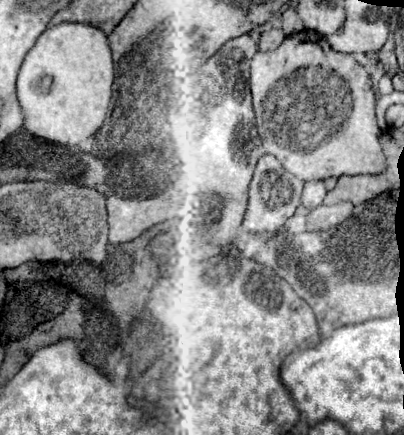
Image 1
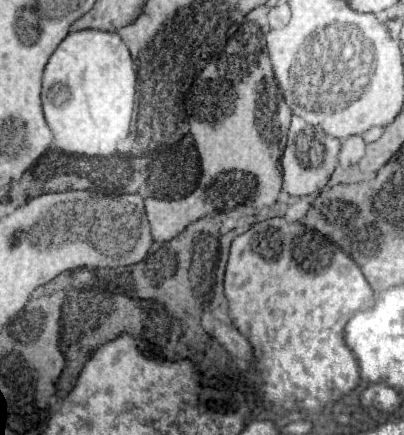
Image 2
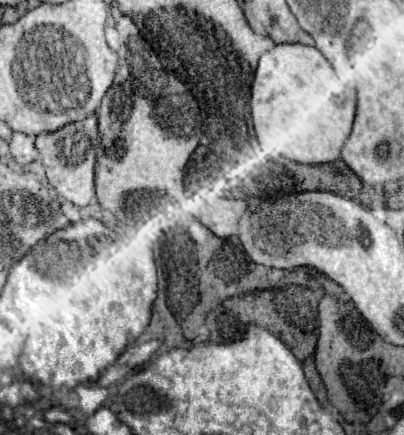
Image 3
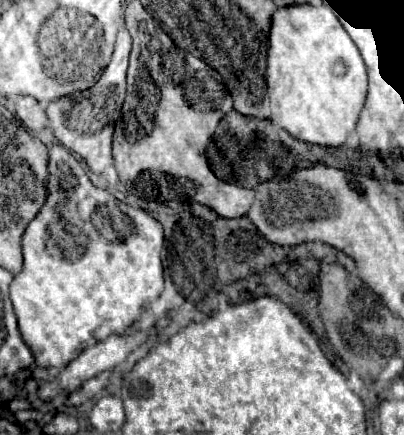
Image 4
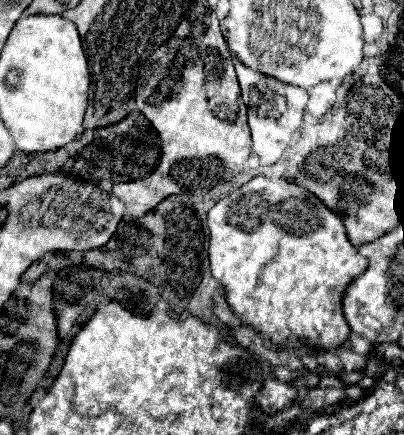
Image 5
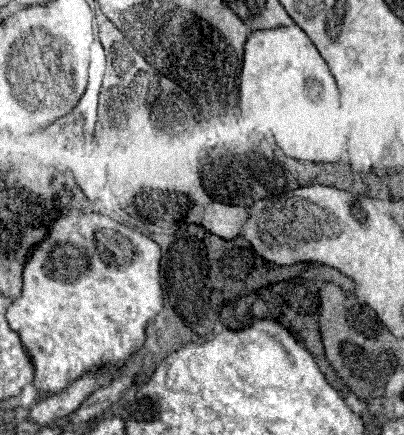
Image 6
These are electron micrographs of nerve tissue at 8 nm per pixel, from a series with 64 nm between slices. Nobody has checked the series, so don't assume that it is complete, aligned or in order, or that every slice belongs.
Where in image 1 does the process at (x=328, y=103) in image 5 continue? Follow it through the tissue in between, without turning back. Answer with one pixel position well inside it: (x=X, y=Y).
(x=313, y=193)

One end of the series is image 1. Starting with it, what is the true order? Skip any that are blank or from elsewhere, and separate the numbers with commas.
1, 2, 3, 5, 6, 4

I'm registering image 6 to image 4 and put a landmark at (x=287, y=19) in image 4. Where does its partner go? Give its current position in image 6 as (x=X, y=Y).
(x=258, y=36)

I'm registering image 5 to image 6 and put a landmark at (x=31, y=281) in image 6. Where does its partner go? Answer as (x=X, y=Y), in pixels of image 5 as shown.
(x=340, y=228)

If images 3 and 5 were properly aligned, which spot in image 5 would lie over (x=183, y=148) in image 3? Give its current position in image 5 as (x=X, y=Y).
(x=158, y=116)

